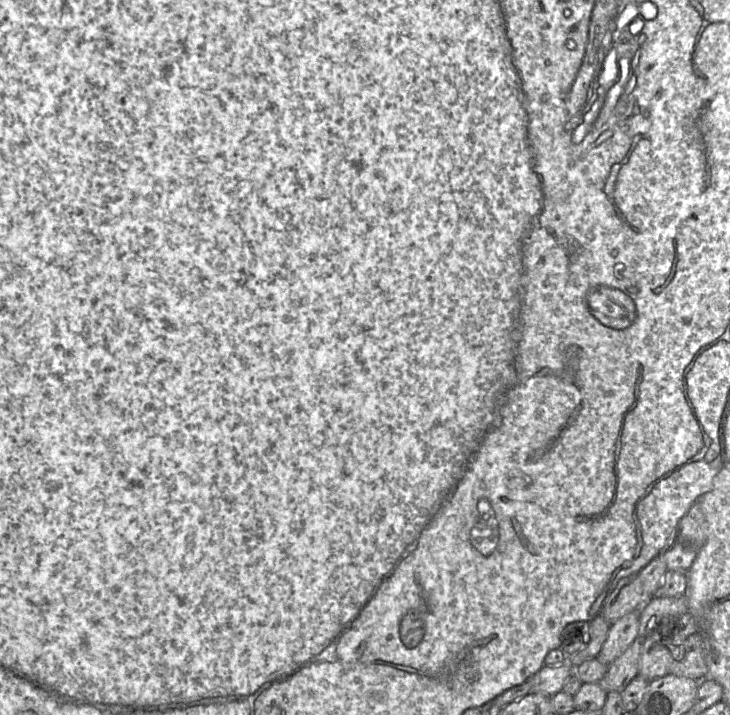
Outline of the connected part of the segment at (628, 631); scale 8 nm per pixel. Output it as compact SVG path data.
M632 611L610 625L605 642L596 658L610 665L638 636L639 611Z

